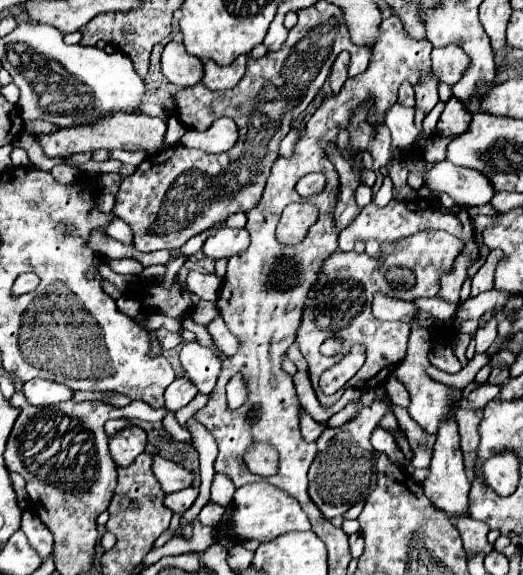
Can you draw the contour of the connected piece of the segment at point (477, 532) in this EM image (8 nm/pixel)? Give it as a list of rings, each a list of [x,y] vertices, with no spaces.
[[[463,515],[463,517],[459,517],[455,521],[455,525],[457,525],[459,533],[461,533],[467,555],[477,555],[477,553],[487,555],[487,553],[493,551],[493,545],[487,541],[489,527],[485,523],[473,521],[469,515]]]

